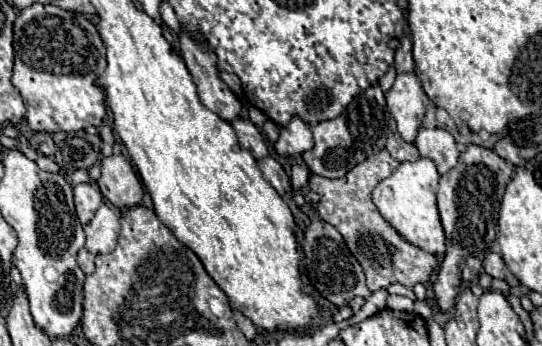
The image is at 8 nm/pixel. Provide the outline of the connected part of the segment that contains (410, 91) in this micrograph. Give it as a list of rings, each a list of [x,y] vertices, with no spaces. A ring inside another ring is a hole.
[[[399,73],[391,85],[391,89],[385,93],[387,109],[397,121],[399,135],[413,143],[417,129],[423,121],[425,107],[421,99],[421,83],[415,73]]]

